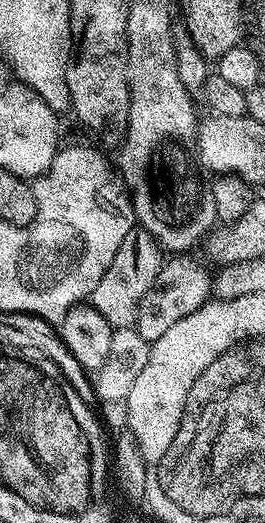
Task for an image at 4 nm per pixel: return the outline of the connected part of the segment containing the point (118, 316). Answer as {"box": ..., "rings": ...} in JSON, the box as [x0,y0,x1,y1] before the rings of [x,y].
{"box":[90,229,161,329],"rings":[[[134,229],[126,233],[126,241],[122,241],[114,261],[110,261],[110,269],[106,269],[106,273],[102,273],[102,281],[94,285],[90,296],[91,306],[113,329],[131,328],[136,321],[138,305],[142,297],[146,297],[146,289],[150,289],[150,285],[154,285],[154,277],[158,277],[161,262],[161,248],[145,231]]]}

